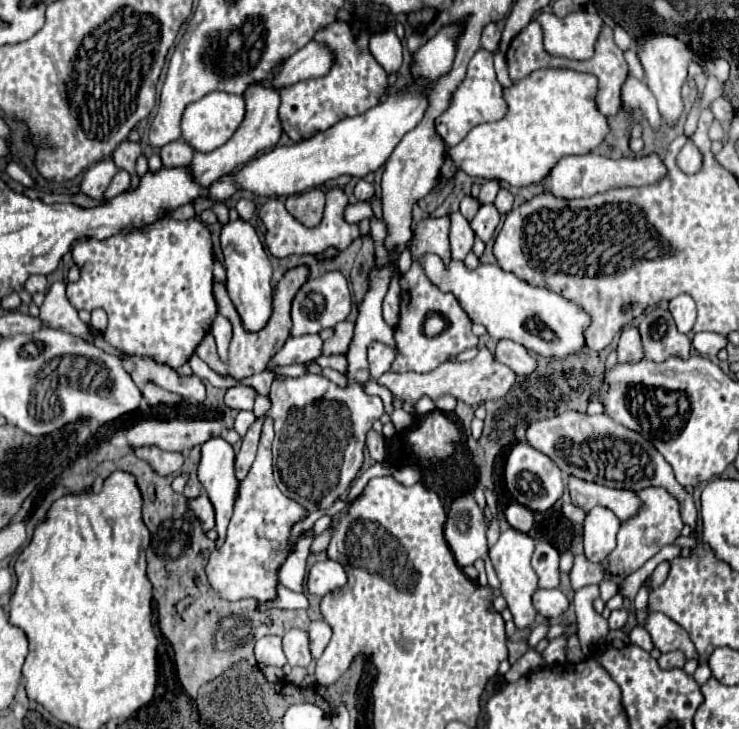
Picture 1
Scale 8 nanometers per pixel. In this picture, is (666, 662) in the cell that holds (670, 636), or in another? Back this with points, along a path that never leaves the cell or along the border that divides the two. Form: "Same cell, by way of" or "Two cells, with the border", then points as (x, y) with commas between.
Two cells, with the border (662, 654), (669, 653), (670, 651), (680, 650), (682, 651), (682, 653), (684, 653), (687, 660)

